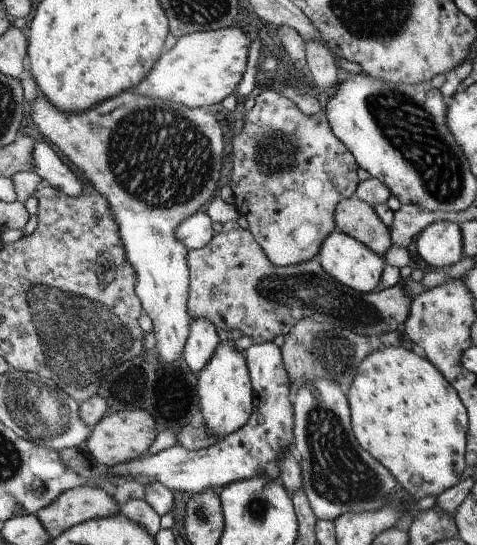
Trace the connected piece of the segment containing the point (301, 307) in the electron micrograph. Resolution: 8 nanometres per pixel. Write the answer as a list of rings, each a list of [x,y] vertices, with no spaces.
[[[236,221],[223,224],[223,230],[201,249],[191,249],[190,263],[190,315],[192,319],[209,318],[217,330],[239,329],[243,335],[252,336],[254,344],[273,341],[277,336],[285,336],[304,317],[327,322],[335,327],[355,331],[358,334],[378,336],[394,332],[410,316],[412,298],[406,296],[401,283],[378,292],[361,293],[339,279],[332,278],[322,265],[312,258],[294,266],[277,267],[267,257],[263,247],[255,241],[255,235],[245,230]]]

